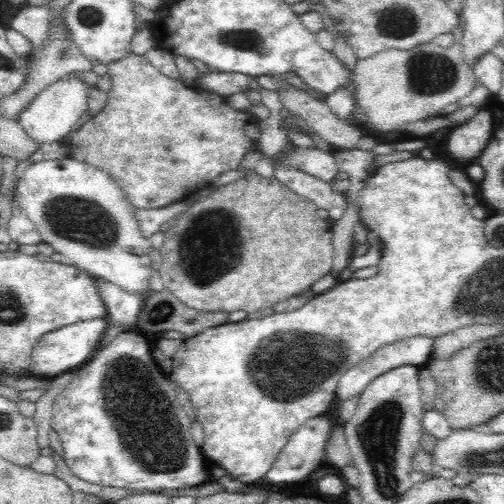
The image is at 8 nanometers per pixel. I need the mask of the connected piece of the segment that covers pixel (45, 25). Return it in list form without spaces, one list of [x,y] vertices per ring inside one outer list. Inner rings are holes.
[[[26,4],[18,14],[10,20],[9,27],[22,33],[37,51],[45,41],[49,29],[49,10],[45,5],[32,6]]]

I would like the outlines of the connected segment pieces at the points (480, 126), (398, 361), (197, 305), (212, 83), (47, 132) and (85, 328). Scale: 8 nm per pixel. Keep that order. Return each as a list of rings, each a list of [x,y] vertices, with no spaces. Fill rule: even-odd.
[[[488,105],[466,123],[450,128],[444,140],[444,150],[450,160],[464,160],[464,162],[455,162],[456,166],[470,164],[482,154],[482,150],[494,137],[493,122],[492,108]]]
[[[430,336],[406,337],[402,340],[386,344],[384,348],[380,348],[378,352],[374,352],[366,360],[359,362],[355,367],[349,368],[337,382],[336,398],[334,398],[332,408],[339,410],[339,406],[345,400],[348,400],[348,397],[358,396],[377,376],[383,375],[386,371],[404,366],[405,364],[424,366],[432,358],[434,340],[435,338]]]
[[[255,169],[246,170],[247,176],[237,179],[232,183],[223,186],[213,187],[213,192],[199,198],[192,206],[189,206],[178,218],[170,224],[164,233],[164,242],[159,248],[162,255],[162,262],[159,271],[166,289],[172,291],[186,306],[200,311],[226,311],[246,310],[246,312],[258,312],[268,306],[278,306],[285,298],[300,295],[302,290],[312,286],[320,277],[332,270],[332,226],[327,224],[318,215],[318,208],[314,202],[304,196],[292,192],[289,188],[278,182],[276,177],[264,177],[256,173]]]
[[[211,71],[207,74],[201,74],[201,78],[197,79],[194,86],[226,98],[247,90],[247,84],[248,77],[245,74]]]
[[[74,76],[64,77],[55,84],[50,84],[19,117],[19,124],[33,140],[39,143],[64,142],[66,136],[72,132],[72,128],[82,114],[88,110],[89,87],[86,82]]]
[[[94,318],[92,320],[75,322],[63,327],[45,332],[34,344],[30,352],[29,368],[31,372],[39,378],[55,378],[67,371],[78,369],[81,365],[88,362],[95,351],[100,346],[100,339],[103,337],[104,330],[109,326],[107,318]]]

